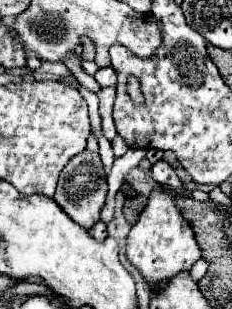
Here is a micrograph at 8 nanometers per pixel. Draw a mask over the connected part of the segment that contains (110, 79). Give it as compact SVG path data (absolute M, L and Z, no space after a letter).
M112 67L98 69L98 73L94 75L94 79L96 79L102 87L114 87L114 85L116 85L116 71L114 71Z

